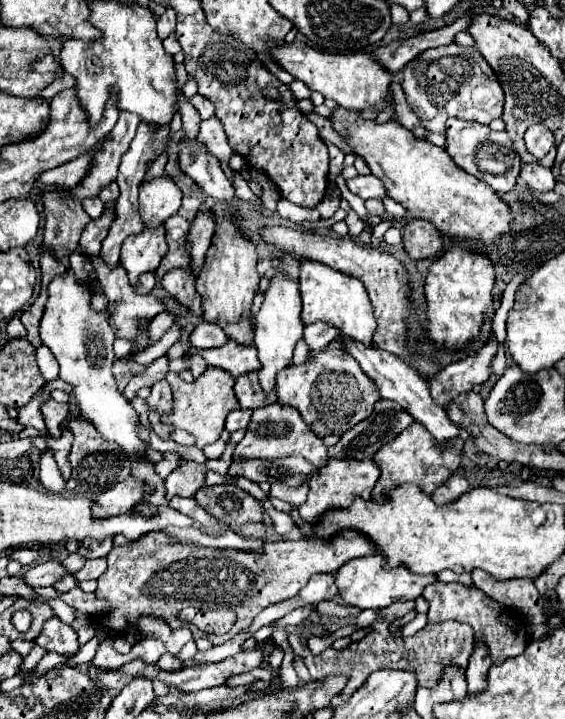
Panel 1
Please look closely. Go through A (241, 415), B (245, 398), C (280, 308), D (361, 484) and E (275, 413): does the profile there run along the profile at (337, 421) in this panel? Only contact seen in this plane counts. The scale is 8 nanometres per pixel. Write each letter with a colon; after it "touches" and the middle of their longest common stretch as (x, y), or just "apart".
A: apart
B: touches (276, 394)
C: touches (279, 372)
D: apart
E: touches (302, 418)

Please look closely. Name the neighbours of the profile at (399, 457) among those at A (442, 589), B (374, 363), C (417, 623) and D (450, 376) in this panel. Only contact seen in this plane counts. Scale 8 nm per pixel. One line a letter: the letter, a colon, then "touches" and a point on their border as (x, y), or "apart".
A: apart
B: touches (432, 434)
C: apart
D: apart

